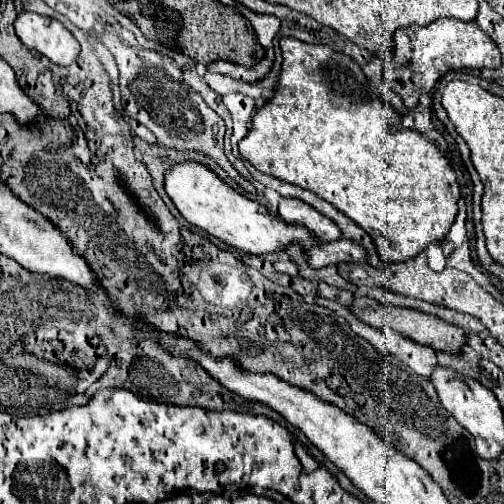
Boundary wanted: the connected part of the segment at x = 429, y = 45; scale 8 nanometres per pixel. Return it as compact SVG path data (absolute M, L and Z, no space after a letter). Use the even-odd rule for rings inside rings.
M436 19L426 27L404 27L394 35L394 59L386 65L386 81L392 91L396 91L406 107L416 107L422 93L430 93L436 81L450 69L462 67L490 67L498 69L502 55L496 43L478 27L476 21L464 23L456 19Z

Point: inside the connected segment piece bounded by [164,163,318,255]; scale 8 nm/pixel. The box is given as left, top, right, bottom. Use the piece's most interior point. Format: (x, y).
(205, 201)

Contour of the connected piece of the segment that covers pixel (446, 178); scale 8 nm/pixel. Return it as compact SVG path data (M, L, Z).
M282 37L280 39L280 49L282 49L284 61L282 61L282 71L280 71L280 77L278 77L274 97L270 101L266 101L266 105L256 109L256 115L252 119L252 129L238 143L240 155L246 161L250 161L258 171L262 171L266 175L272 175L276 179L282 179L286 183L292 183L292 185L300 185L302 189L308 189L308 191L316 193L318 197L322 197L324 201L332 203L338 211L348 215L352 221L356 221L360 227L364 227L364 231L368 231L368 235L374 237L384 261L408 261L408 259L416 257L418 253L422 253L430 243L436 243L436 241L444 239L450 231L450 225L454 223L454 217L458 213L456 201L460 199L460 185L456 181L456 173L450 167L444 153L432 141L428 141L424 135L420 135L418 131L398 129L400 115L388 103L384 103L378 95L368 95L368 79L366 79L362 67L354 59L350 59L348 55L344 55L340 51L334 51L328 45L310 45L310 43L304 43L304 41L298 41L298 39L292 39L292 37Z

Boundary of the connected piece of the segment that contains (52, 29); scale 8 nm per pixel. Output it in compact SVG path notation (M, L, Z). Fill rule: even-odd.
M22 11L14 21L14 29L26 47L36 49L56 65L70 65L80 53L74 35L56 19Z

